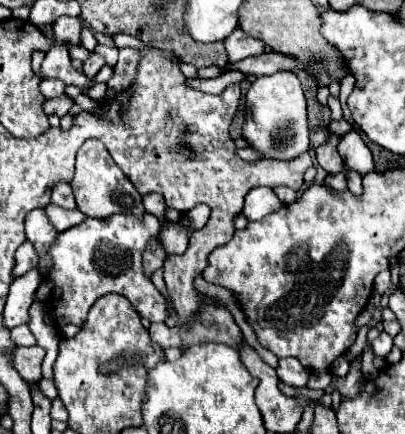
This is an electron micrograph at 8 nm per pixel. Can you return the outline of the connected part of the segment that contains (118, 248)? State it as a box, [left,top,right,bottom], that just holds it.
[48,214,170,326]

